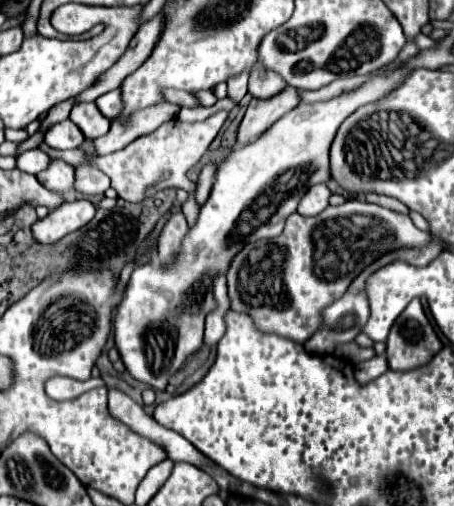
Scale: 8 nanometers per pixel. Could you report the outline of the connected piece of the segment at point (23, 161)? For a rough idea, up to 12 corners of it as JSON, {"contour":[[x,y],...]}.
{"contour":[[39,147],[17,157],[17,167],[39,175],[51,163]]}

